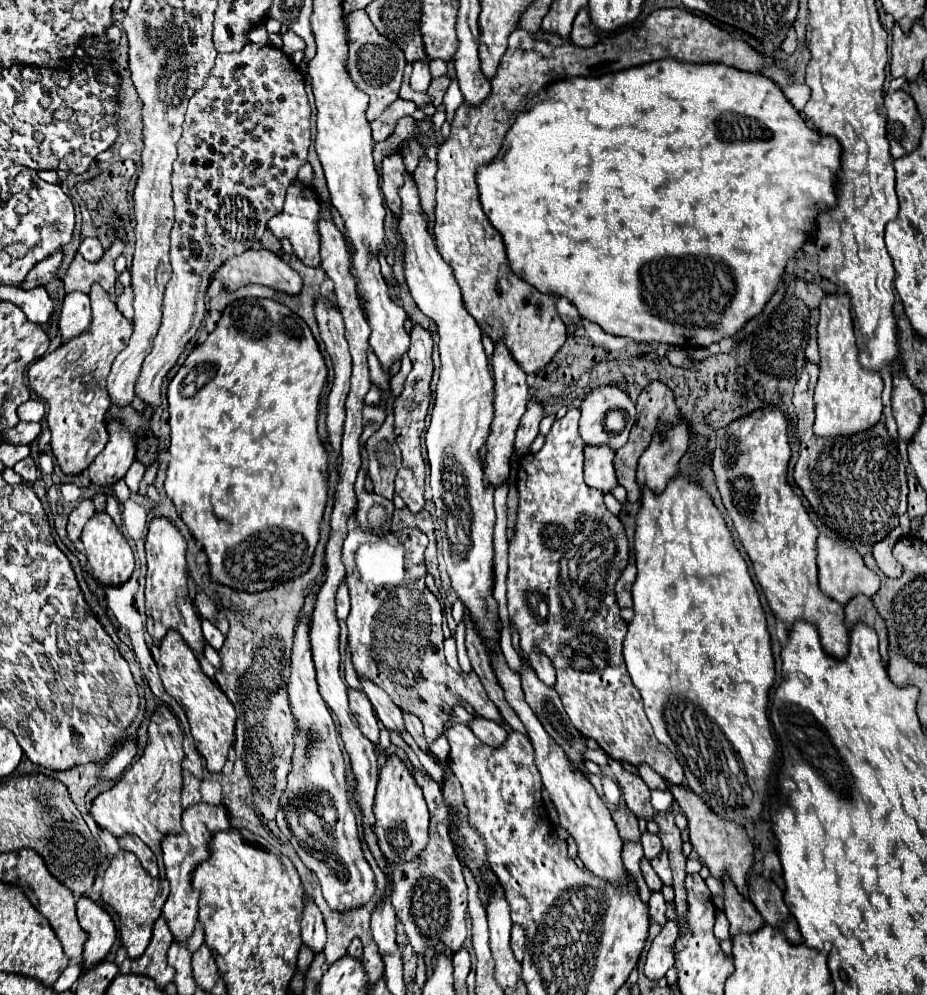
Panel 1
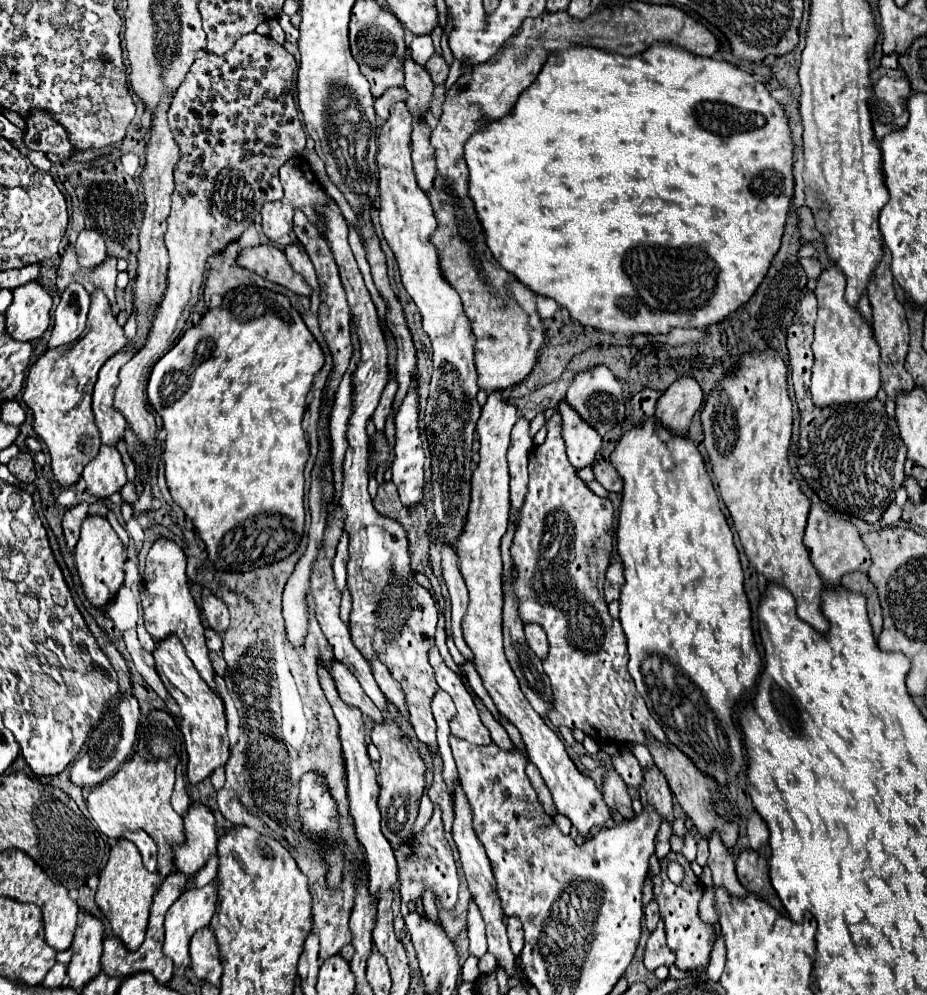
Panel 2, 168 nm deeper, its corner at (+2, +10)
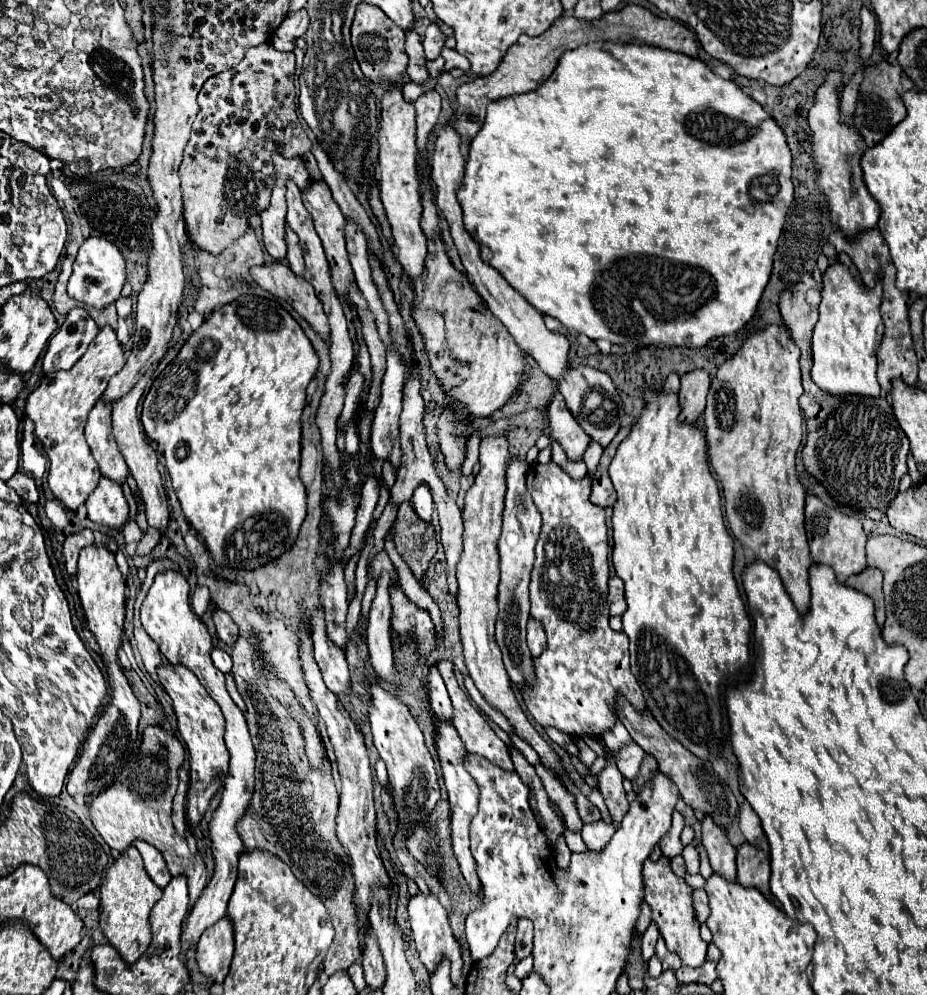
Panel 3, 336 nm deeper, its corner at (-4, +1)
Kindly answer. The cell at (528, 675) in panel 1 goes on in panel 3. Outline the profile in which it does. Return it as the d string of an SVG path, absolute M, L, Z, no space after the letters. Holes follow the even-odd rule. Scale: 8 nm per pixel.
M513 459L507 469L507 493L503 509L503 531L497 543L499 551L499 615L495 621L495 639L503 653L503 663L509 673L509 679L517 683L531 683L535 679L531 653L525 641L525 625L529 619L529 573L535 561L535 543L541 531L541 513L533 505L533 499L525 485L525 473L529 465L525 461Z

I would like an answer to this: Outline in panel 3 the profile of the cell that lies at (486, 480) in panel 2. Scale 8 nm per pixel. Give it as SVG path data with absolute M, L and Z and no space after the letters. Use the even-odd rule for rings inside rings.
M487 437L481 443L481 471L475 477L475 483L465 495L463 505L463 553L457 563L457 585L459 585L459 625L461 625L461 643L465 649L465 665L469 669L471 679L475 681L477 689L485 695L485 699L501 709L511 725L515 727L517 735L525 739L541 757L541 763L551 767L565 783L565 787L577 797L577 809L583 823L593 823L601 819L601 811L579 793L579 789L567 779L563 773L559 755L549 747L549 743L533 729L527 715L521 711L515 693L511 691L509 675L501 661L501 651L495 643L495 619L497 619L497 585L499 585L499 555L497 555L497 539L501 533L501 517L503 517L503 497L505 497L505 469L507 469L507 439L505 437Z

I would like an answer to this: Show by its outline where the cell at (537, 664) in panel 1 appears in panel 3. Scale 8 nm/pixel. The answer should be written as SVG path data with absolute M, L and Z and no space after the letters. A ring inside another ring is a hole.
M529 617L529 621L527 621L527 645L529 645L533 657L543 653L543 649L547 645L543 625L539 625L539 621L535 621L533 617Z

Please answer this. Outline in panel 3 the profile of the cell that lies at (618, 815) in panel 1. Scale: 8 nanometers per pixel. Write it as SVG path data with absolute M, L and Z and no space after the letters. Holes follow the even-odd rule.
M599 737L599 745L605 749L605 759L607 759L605 769L597 777L599 787L601 787L601 795L605 799L605 805L607 805L609 813L611 813L613 825L621 825L625 813L629 810L629 801L627 801L627 795L625 795L623 787L623 775L615 765L613 755L609 753L609 749L607 749L607 745L603 743L601 737Z

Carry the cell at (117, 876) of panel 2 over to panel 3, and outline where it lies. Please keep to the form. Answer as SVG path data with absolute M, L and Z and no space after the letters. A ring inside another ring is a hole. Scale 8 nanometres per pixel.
M133 845L127 847L121 853L121 857L109 867L99 887L99 893L101 893L99 919L105 937L127 963L135 963L151 943L149 911L161 899L161 889L149 879L147 871L143 869L143 859L139 857L139 851Z

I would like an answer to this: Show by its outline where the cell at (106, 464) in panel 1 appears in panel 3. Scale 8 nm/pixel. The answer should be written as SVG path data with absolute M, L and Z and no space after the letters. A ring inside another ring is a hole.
M101 479L97 489L87 499L87 517L97 523L111 529L123 529L127 523L127 501L123 497L123 491L119 485L115 485L109 479Z

